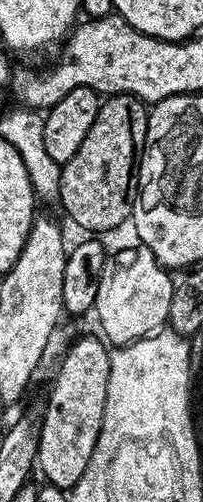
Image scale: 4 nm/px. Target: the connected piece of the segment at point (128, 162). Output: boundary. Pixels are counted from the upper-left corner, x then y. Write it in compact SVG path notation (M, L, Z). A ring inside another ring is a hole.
M112 94L102 99L99 111L97 112L97 120L93 120L93 128L89 128L89 133L85 136L85 140L81 140L81 148L77 148L77 152L73 155L73 160L62 163L60 172L60 192L57 202L63 205L63 210L80 226L83 230L115 230L124 221L125 223L131 217L131 205L135 202L135 192L137 189L137 175L139 173L139 156L143 152L145 144L145 136L147 135L147 115L148 107L141 99L135 98L131 94Z

